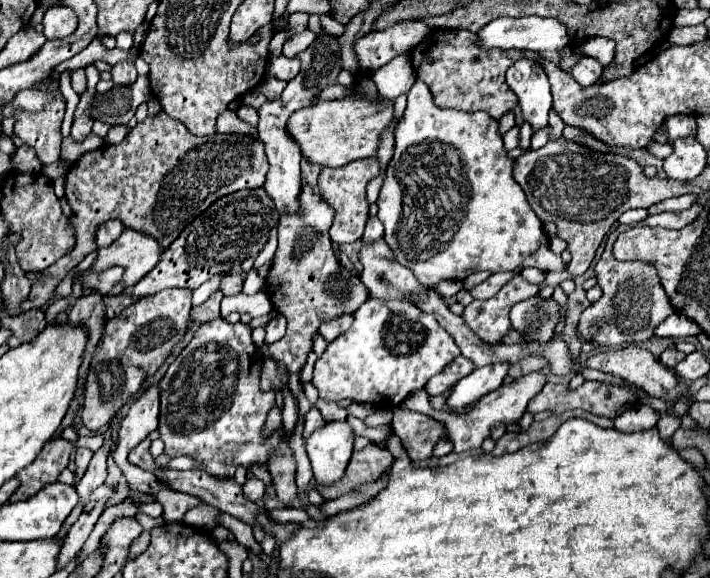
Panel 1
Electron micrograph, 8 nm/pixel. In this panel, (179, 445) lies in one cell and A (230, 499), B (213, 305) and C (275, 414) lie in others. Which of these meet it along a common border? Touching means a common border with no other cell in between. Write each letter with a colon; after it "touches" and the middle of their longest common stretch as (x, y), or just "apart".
A: touches (214, 475)
B: touches (210, 320)
C: touches (266, 419)

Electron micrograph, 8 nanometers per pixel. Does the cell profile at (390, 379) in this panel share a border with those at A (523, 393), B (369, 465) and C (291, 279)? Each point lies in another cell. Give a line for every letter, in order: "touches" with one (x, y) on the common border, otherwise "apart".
A: touches (411, 393)
B: apart
C: touches (360, 305)

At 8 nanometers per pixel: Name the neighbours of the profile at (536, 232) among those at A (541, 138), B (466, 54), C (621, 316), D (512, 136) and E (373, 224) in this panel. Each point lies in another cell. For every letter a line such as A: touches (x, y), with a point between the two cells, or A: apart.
A: apart
B: touches (453, 108)
C: apart
D: touches (503, 143)
E: touches (383, 226)

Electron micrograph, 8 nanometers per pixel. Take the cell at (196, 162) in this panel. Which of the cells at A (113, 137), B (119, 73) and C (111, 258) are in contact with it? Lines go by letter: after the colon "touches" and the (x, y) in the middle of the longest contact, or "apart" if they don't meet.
A: touches (120, 141)
B: apart
C: touches (146, 233)

